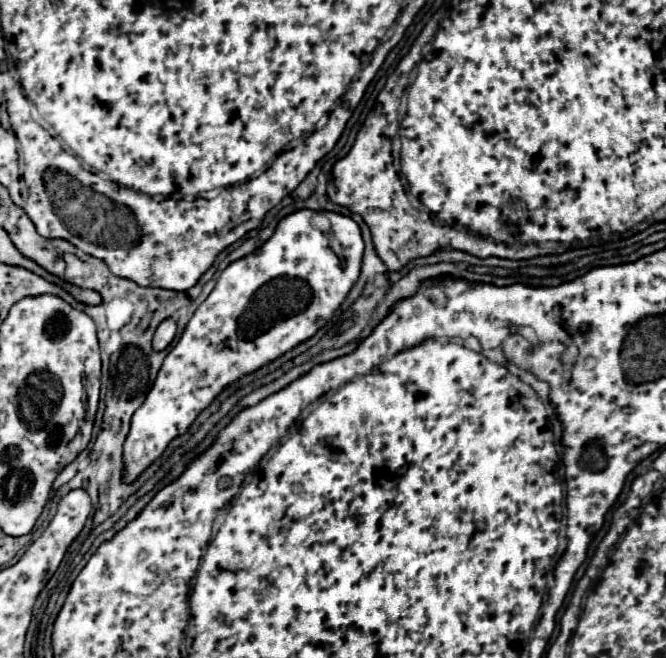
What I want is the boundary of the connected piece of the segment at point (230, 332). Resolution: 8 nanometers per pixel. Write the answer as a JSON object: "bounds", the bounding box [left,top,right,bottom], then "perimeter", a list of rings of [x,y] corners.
{"bounds":[124,209,364,483],"perimeter":[[[300,209],[284,217],[274,235],[254,253],[242,257],[240,261],[230,263],[216,281],[216,287],[208,299],[196,309],[188,321],[178,345],[168,353],[162,363],[162,369],[156,377],[156,385],[148,393],[144,405],[134,413],[130,433],[124,441],[124,481],[132,483],[154,459],[162,455],[166,445],[182,435],[196,415],[212,403],[212,399],[230,383],[242,375],[256,371],[258,367],[274,361],[282,353],[290,351],[298,343],[310,339],[324,323],[330,321],[332,313],[346,299],[348,291],[358,279],[364,241],[360,227],[354,219],[338,215],[332,211],[320,211],[330,223],[328,231],[314,227],[314,217],[318,211]]]}

